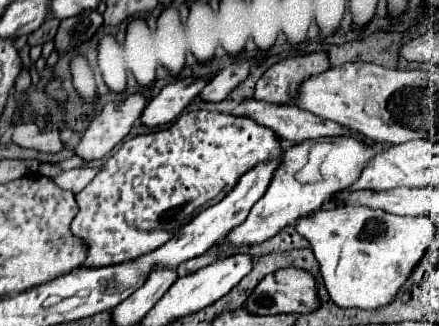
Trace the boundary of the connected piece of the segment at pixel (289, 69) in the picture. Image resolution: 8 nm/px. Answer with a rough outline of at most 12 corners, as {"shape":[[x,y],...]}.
{"shape":[[327,52],[273,64],[255,86],[255,98],[293,102],[305,76],[329,68]]}

